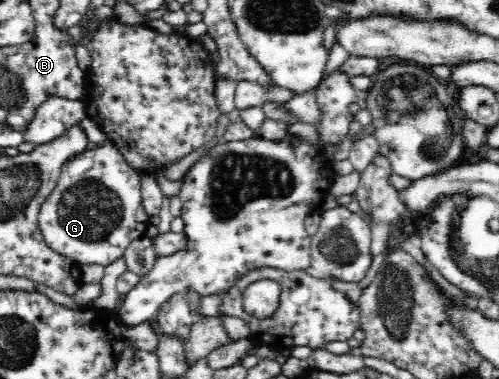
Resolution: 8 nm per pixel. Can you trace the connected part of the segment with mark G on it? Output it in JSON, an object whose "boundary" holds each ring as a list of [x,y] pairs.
{"boundary":[[[110,141],[71,157],[62,166],[52,193],[42,202],[37,215],[45,242],[81,265],[106,266],[123,257],[130,243],[142,238],[150,226],[141,196],[141,176]]]}

